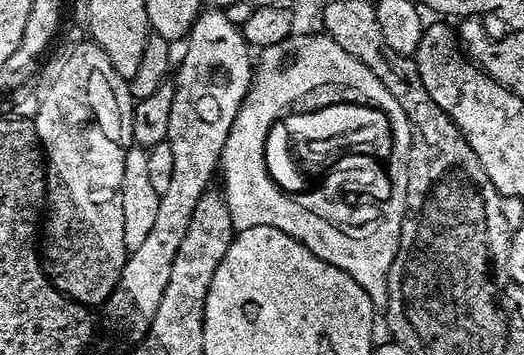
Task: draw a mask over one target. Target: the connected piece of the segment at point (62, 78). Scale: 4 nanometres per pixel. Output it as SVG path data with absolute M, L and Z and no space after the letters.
M85 40L75 43L71 48L73 50L69 52L68 59L61 64L60 71L57 72L56 79L52 82L52 87L45 92L44 99L41 100L40 107L37 108L36 115L34 115L36 134L40 138L42 153L46 159L48 243L42 246L42 254L47 262L46 273L60 291L66 297L81 302L83 306L96 308L107 302L110 295L112 295L112 289L118 284L118 280L122 276L124 262L128 259L130 253L122 240L122 192L120 191L120 185L122 184L122 168L126 168L126 152L128 151L126 144L132 142L132 107L134 99L132 93L128 90L128 82L122 76L118 76L118 72L114 72L114 64L110 64L106 52L102 52L102 48L98 48L96 42Z

